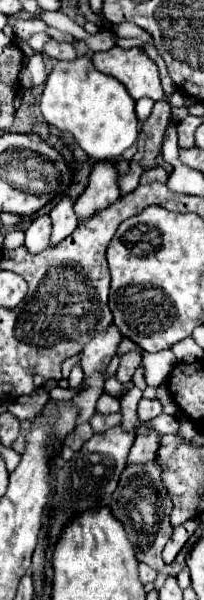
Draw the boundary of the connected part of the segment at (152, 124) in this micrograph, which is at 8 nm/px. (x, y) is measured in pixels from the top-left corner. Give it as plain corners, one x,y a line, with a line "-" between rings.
157,101
151,111
151,117
141,127
147,133
147,147
143,159
145,169
155,167
155,157
162,147
163,130
166,130
169,119
171,119
171,105
167,101

